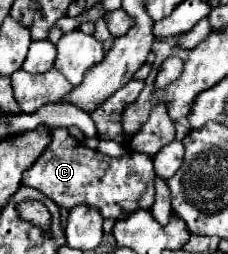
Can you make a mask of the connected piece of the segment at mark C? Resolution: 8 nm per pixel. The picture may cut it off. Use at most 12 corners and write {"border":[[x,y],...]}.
{"border":[[67,128],[23,172],[59,208],[121,220],[155,200],[151,156],[85,148]]}

